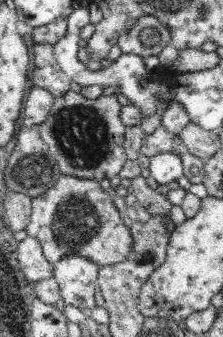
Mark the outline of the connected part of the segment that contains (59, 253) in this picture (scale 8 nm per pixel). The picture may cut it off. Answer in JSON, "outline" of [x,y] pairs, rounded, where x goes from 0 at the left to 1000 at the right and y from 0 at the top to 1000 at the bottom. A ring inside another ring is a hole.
{"outline":[[[278,513],[206,573],[139,588],[117,685],[179,712],[202,763],[238,786],[323,751],[395,763],[453,792],[538,780],[578,757],[596,718],[592,694],[448,537]]]}

